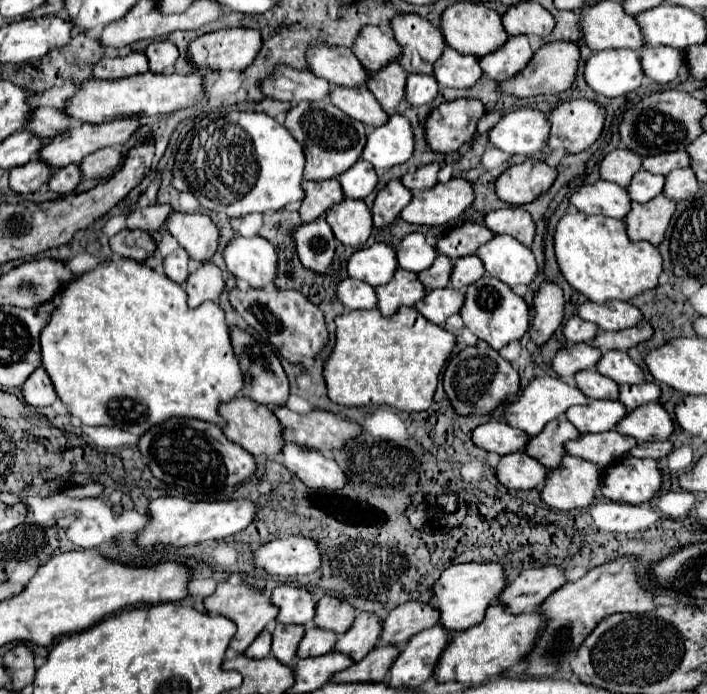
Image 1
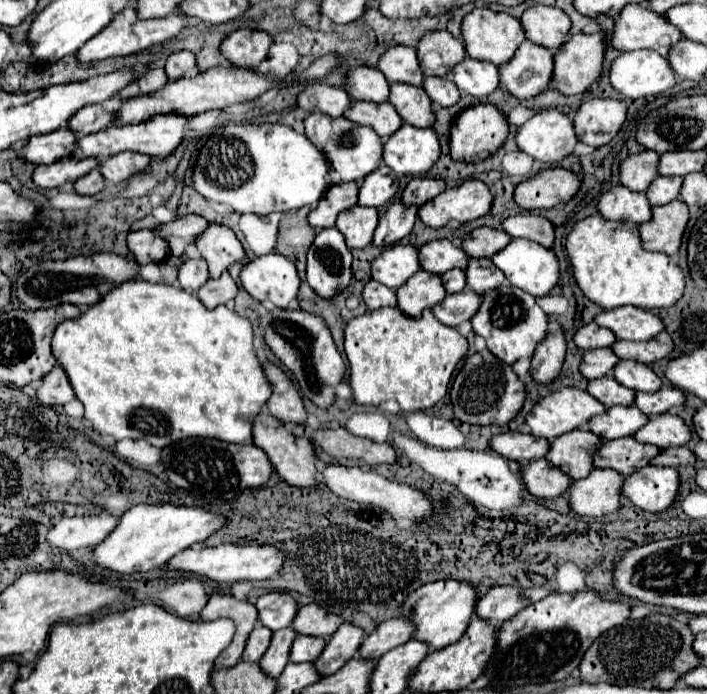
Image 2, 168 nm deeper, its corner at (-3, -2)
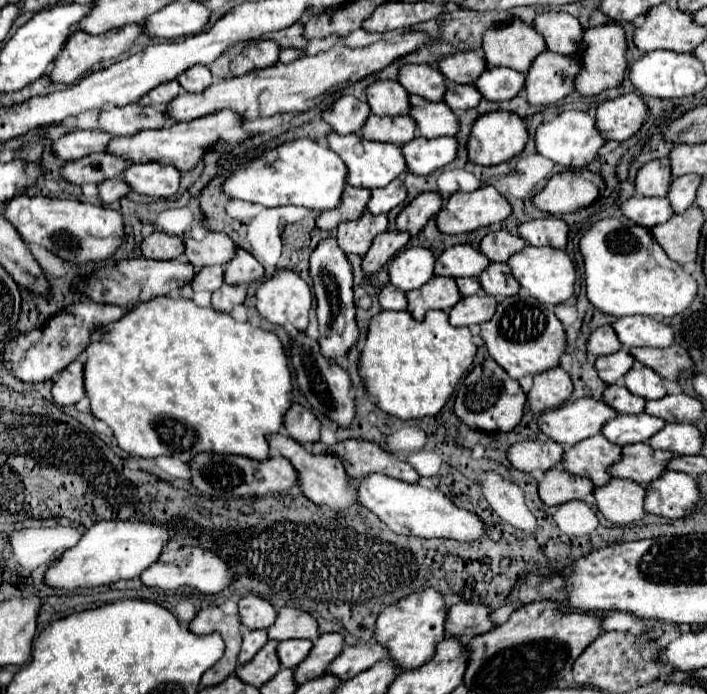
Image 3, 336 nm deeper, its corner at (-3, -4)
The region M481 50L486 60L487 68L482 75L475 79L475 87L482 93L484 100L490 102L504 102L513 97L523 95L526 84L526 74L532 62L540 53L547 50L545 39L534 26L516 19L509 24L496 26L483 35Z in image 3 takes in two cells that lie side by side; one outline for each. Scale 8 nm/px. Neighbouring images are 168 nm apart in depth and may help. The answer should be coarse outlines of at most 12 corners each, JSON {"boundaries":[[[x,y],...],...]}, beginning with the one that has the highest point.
{"boundaries":[[[516,19],[483,35],[489,67],[527,74],[547,50],[534,26]],[[489,67],[475,79],[484,100],[523,95],[526,74]]]}

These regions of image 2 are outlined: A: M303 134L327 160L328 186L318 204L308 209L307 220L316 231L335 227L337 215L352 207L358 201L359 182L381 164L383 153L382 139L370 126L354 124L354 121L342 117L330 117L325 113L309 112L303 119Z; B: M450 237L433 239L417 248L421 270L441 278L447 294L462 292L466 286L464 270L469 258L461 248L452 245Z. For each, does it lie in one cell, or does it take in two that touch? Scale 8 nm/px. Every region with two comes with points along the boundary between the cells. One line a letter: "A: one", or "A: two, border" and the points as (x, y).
A: two, border (358, 182), (349, 180), (329, 183)
B: two, border (463, 270), (459, 267), (454, 267), (438, 275)

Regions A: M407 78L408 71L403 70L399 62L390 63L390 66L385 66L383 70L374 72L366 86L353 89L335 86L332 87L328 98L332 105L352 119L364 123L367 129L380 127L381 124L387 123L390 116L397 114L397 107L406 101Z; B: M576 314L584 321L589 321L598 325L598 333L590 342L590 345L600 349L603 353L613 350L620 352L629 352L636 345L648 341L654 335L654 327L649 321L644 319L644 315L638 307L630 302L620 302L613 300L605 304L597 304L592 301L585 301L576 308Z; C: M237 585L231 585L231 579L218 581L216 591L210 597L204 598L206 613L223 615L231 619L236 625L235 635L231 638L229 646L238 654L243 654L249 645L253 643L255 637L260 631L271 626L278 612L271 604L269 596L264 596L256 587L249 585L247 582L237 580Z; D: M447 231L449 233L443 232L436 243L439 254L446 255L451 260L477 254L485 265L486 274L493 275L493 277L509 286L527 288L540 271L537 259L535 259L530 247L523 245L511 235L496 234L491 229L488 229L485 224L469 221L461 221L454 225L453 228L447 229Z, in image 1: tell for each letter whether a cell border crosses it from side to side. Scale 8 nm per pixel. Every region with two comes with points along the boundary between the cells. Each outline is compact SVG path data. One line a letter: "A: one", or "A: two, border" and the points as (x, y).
A: two, border (366, 86), (380, 106), (390, 115)
B: two, border (643, 319), (621, 330), (599, 329)
C: one
D: two, border (496, 234), (485, 243), (476, 253)

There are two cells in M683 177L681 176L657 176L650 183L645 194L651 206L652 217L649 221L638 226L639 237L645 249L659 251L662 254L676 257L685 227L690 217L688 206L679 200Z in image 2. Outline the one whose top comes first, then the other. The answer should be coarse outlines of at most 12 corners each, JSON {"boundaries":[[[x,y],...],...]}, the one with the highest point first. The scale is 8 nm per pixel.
{"boundaries":[[[657,176],[645,194],[650,206],[679,199],[683,177]],[[684,201],[651,206],[645,249],[676,257],[690,217]]]}

